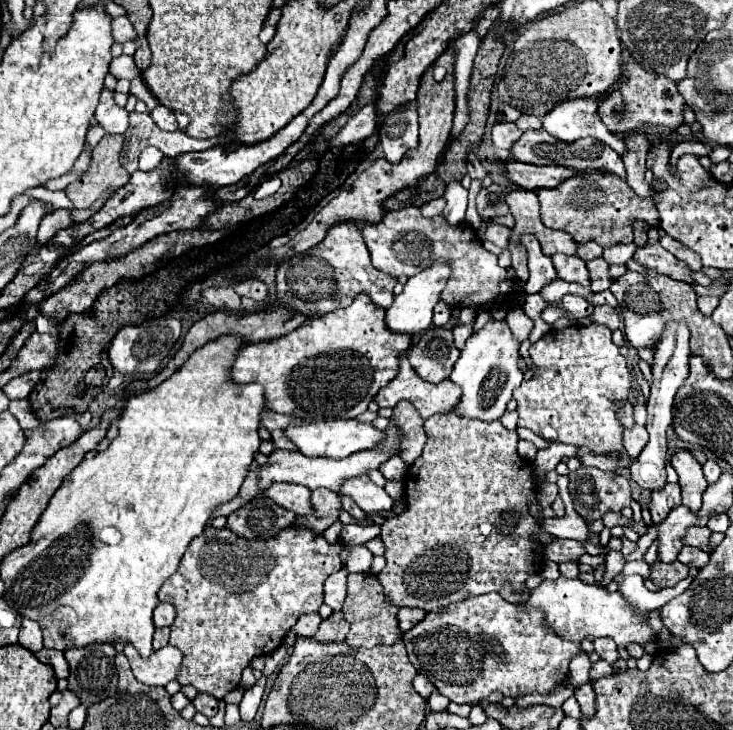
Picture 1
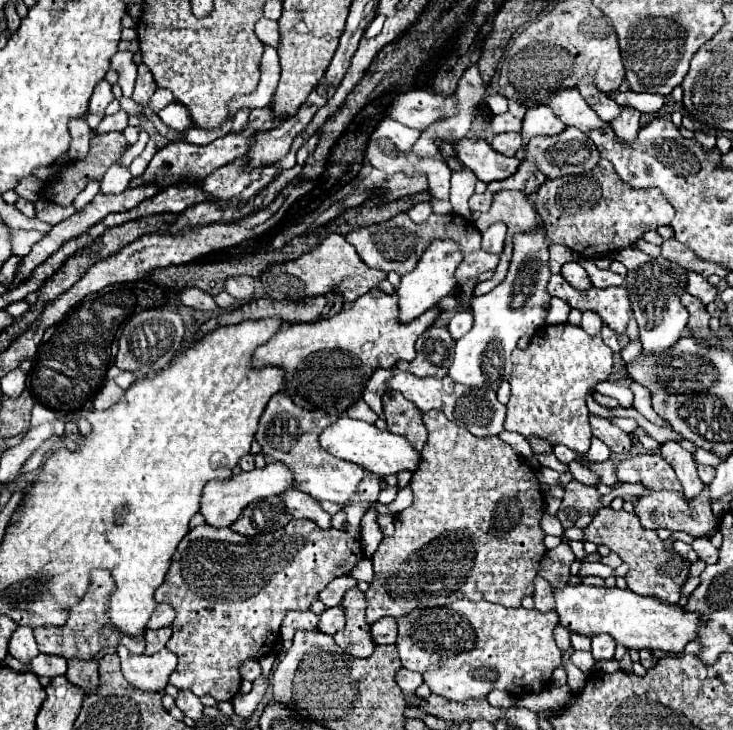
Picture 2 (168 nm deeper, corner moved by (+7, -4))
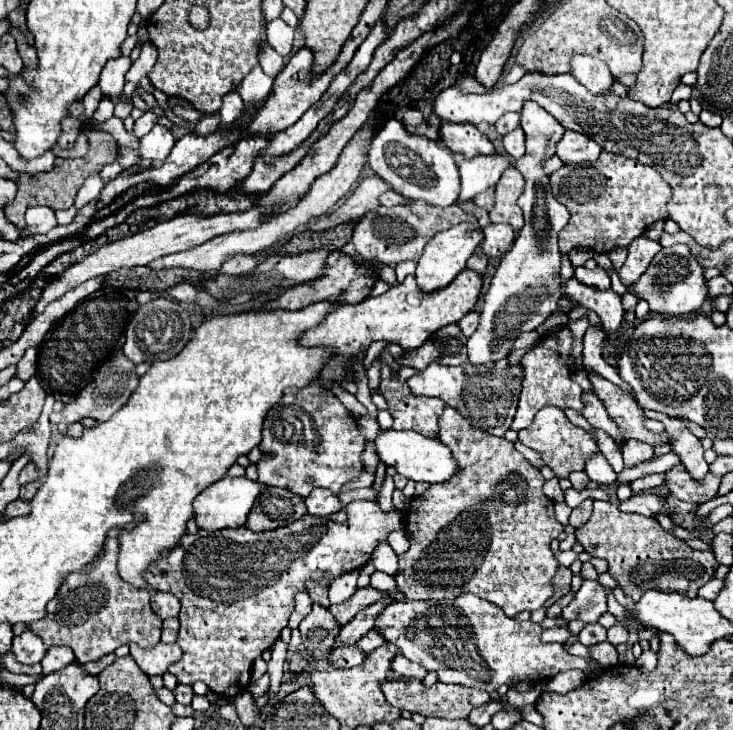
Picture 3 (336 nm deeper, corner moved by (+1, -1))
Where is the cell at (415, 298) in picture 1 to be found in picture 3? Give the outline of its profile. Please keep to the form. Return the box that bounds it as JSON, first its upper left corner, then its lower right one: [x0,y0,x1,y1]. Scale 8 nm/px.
[416,224,482,294]

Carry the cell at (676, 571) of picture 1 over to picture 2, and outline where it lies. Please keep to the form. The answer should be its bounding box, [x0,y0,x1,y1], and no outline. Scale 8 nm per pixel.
[584,507,690,603]

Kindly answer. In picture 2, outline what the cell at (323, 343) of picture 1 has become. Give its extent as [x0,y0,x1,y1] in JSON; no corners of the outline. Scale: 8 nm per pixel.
[254,289,440,415]

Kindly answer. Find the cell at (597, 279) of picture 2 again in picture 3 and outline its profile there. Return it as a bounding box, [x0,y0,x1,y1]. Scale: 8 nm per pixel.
[618,236,660,288]

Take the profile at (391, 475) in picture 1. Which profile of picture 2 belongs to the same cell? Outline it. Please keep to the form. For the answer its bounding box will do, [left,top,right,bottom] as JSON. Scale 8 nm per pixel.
[156,475,380,701]

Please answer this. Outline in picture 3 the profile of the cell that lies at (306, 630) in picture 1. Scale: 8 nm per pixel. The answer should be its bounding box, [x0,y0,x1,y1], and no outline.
[290,592,312,628]

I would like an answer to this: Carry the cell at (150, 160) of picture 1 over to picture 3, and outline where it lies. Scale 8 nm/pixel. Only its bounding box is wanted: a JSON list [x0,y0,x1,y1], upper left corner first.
[140,124,174,160]

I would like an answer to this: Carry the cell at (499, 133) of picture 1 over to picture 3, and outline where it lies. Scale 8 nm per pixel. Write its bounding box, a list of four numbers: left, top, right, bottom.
[504,128,524,158]

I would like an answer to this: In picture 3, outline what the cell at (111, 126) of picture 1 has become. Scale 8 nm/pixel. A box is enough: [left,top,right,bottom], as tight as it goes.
[98,56,132,98]

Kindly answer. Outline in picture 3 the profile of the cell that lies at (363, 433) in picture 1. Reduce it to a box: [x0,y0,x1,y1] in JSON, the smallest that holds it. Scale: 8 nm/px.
[374,428,456,484]

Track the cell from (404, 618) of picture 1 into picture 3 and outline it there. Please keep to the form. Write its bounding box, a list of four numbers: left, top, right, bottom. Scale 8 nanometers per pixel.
[358,628,386,654]

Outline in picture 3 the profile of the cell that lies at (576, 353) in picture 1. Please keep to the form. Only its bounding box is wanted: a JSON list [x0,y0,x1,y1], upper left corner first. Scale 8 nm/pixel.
[512,326,584,430]

